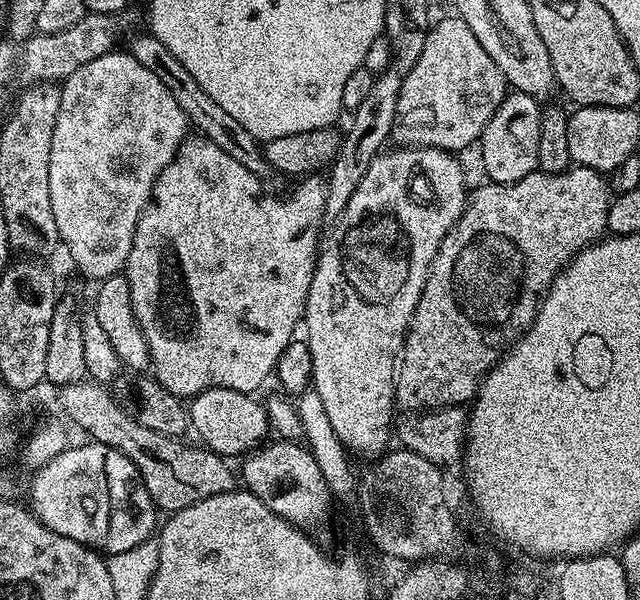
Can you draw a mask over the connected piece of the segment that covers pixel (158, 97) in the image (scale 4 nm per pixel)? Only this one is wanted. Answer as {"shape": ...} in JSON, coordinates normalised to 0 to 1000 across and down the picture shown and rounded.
{"shape":[[[178,82],[161,95],[136,102],[136,108],[123,108],[123,115],[94,140],[92,195],[86,195],[86,215],[80,222],[77,313],[89,395],[98,412],[102,405],[116,442],[144,468],[194,453],[211,375],[233,340],[242,302],[298,218],[295,198],[286,182],[280,182],[280,168],[273,168],[267,148],[261,148],[236,115],[217,108],[208,92],[189,85]]]}

